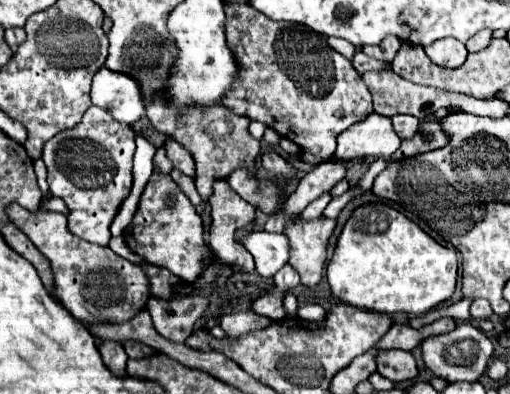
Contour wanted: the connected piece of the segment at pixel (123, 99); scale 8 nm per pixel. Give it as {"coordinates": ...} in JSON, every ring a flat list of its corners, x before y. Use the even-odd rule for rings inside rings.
{"coordinates":[[100,68,94,74,90,98,94,106,106,108,116,120,126,124,134,124,146,116,142,92,136,80,108,68]]}

